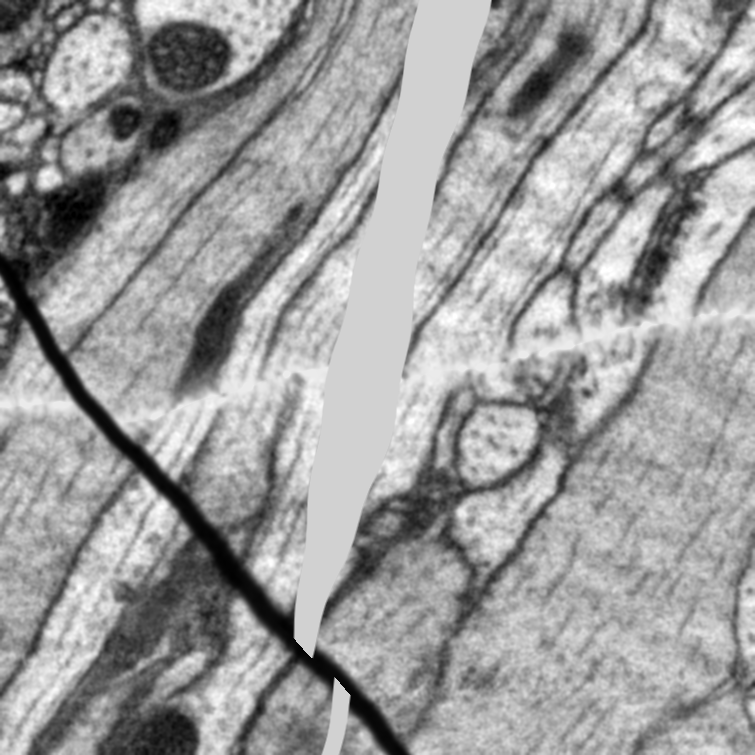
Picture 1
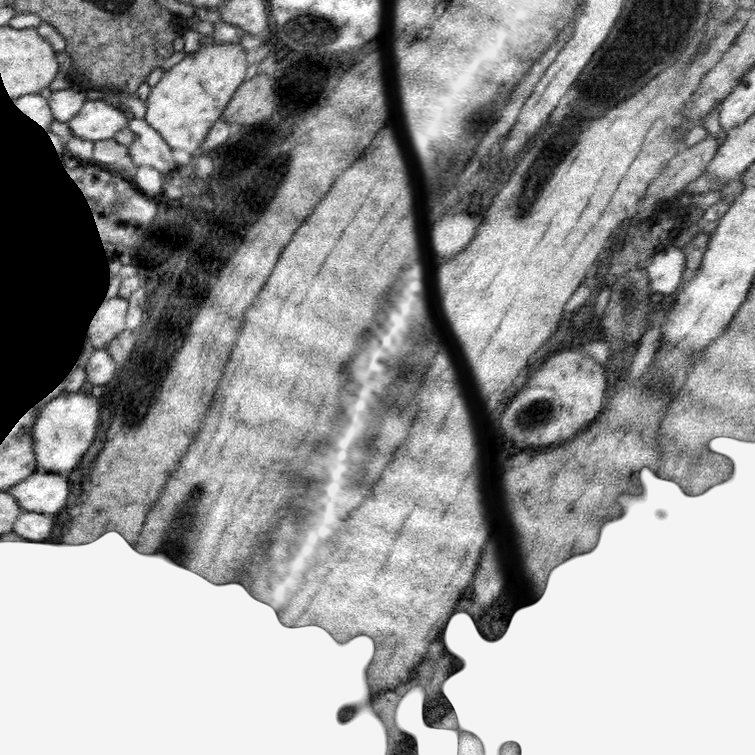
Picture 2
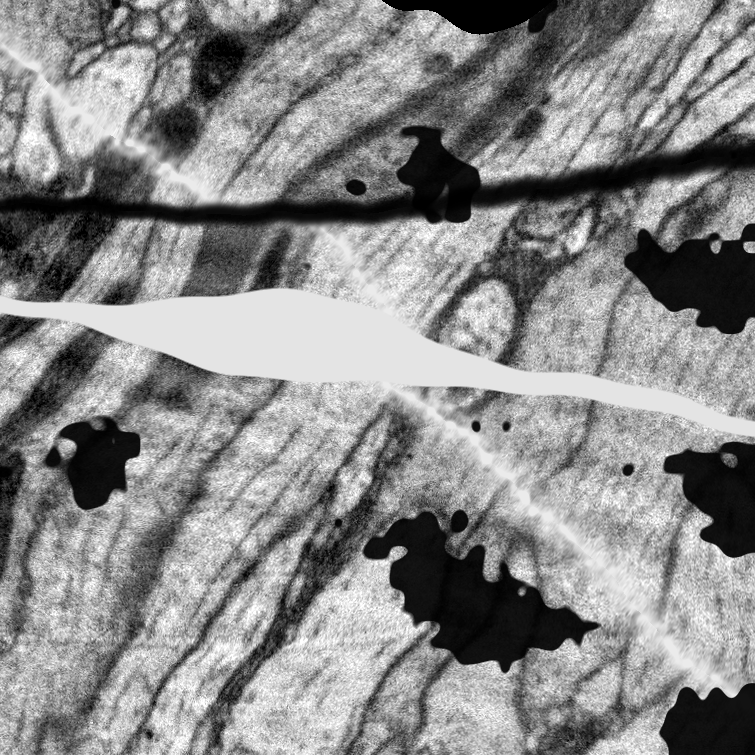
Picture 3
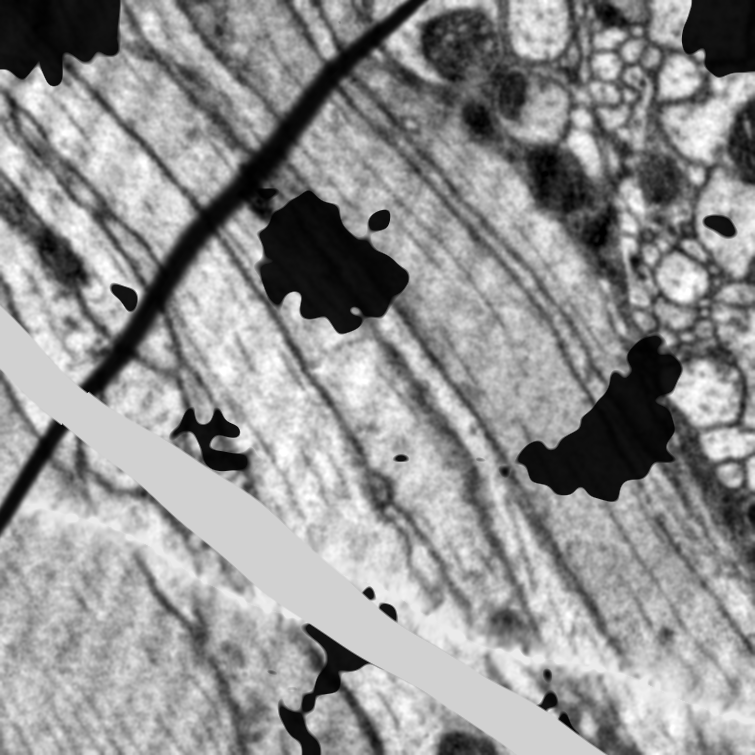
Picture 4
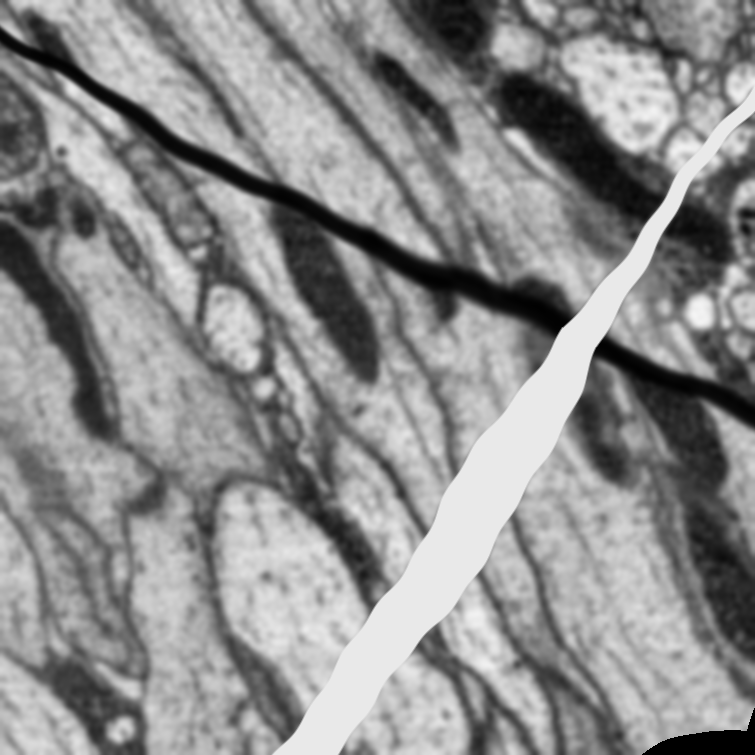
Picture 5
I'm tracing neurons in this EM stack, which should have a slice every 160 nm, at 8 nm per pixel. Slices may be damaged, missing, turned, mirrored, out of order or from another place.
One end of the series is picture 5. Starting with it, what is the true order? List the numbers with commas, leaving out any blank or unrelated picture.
5, 3, 2, 1, 4

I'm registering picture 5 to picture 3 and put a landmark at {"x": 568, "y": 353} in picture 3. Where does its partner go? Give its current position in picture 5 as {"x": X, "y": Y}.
{"x": 133, "y": 367}

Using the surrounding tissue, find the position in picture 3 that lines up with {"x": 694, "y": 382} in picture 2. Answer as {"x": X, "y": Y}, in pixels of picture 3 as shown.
{"x": 611, "y": 338}

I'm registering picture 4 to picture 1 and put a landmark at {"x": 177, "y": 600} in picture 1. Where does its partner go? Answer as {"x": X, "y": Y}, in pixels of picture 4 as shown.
{"x": 465, "y": 577}

